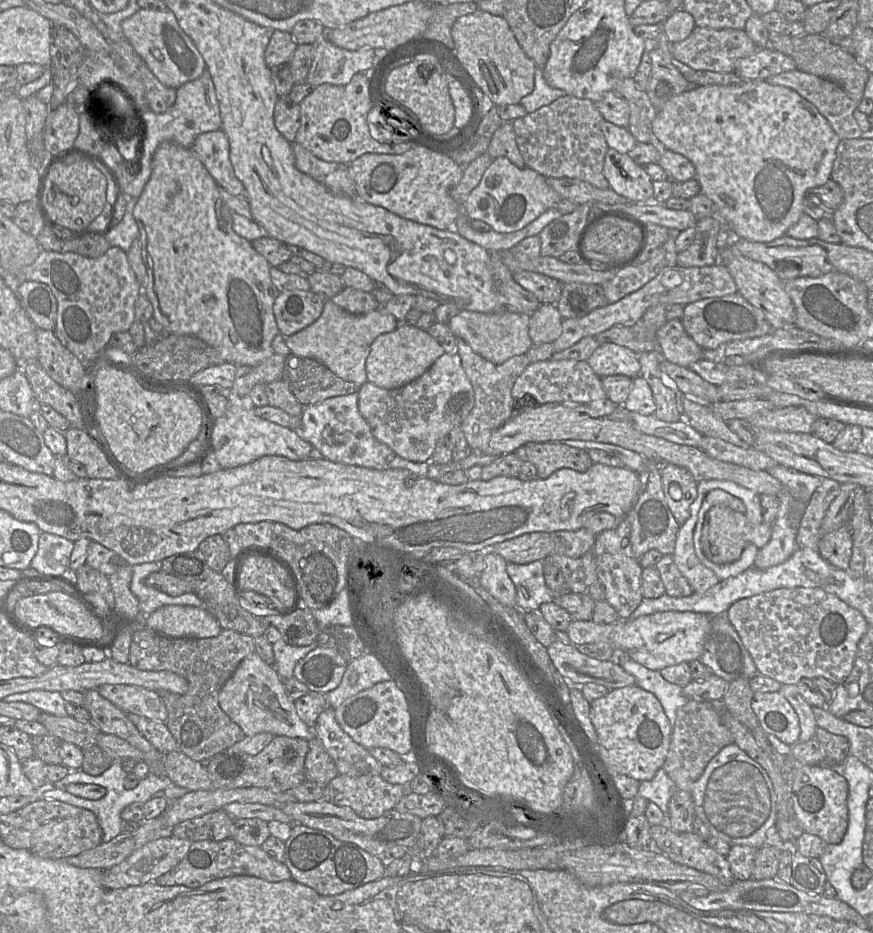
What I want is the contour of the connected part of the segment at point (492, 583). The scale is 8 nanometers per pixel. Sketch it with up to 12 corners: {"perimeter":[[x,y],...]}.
{"perimeter":[[485,554],[480,585],[501,604],[516,607],[507,562]]}

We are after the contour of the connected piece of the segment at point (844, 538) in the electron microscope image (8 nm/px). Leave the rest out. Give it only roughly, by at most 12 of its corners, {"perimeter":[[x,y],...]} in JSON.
{"perimeter":[[848,524],[822,535],[817,550],[847,570],[852,555]]}

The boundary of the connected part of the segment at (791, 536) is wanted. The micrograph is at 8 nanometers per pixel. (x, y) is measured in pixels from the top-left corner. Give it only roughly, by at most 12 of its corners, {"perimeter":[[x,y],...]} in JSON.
{"perimeter":[[782,465],[766,470],[783,489],[771,538],[754,567],[785,562],[800,520],[823,478]]}

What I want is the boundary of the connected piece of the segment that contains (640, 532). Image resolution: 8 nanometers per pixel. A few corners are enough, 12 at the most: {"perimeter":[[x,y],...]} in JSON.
{"perimeter":[[660,466],[629,511],[638,560],[649,550],[672,555],[681,525],[662,490]]}

